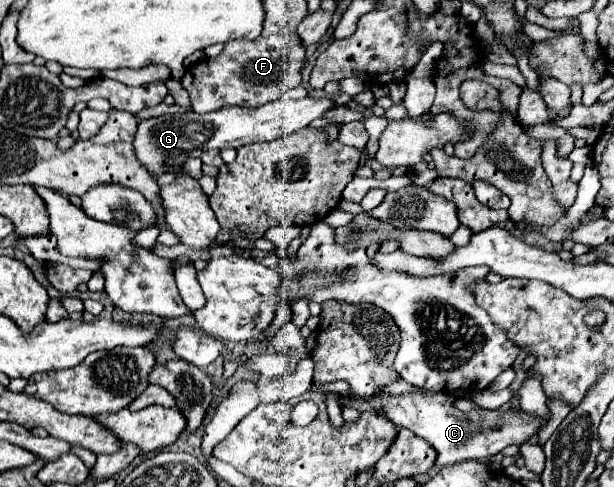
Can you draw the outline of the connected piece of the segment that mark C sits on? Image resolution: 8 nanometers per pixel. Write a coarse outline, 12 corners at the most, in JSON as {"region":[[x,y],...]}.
{"region":[[450,393],[388,395],[436,465],[486,461],[538,435],[522,409],[458,411]]}

